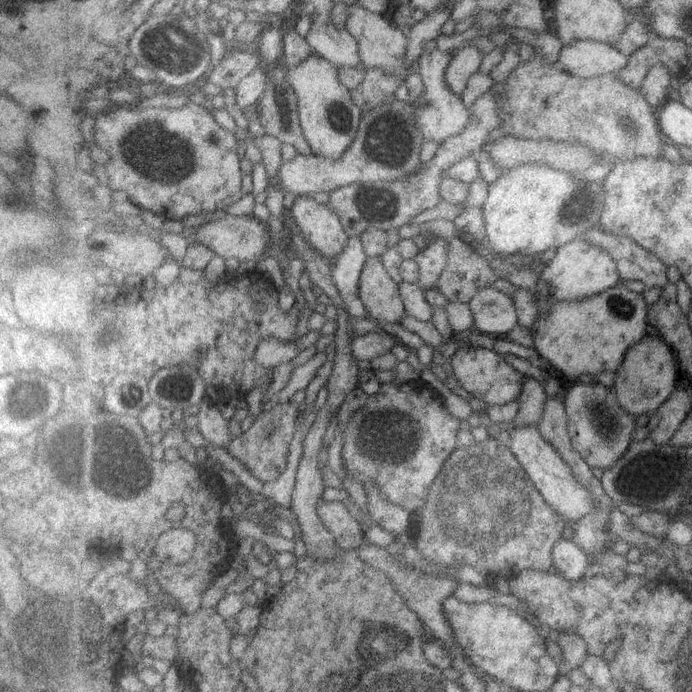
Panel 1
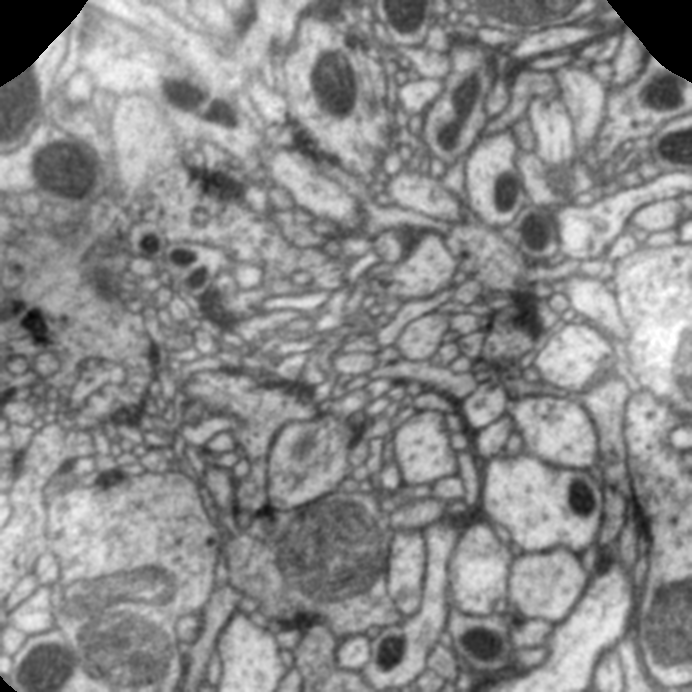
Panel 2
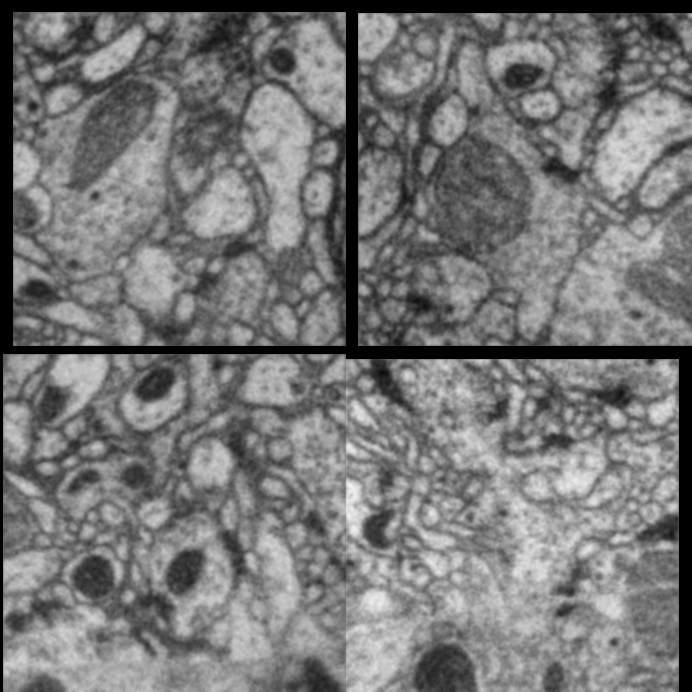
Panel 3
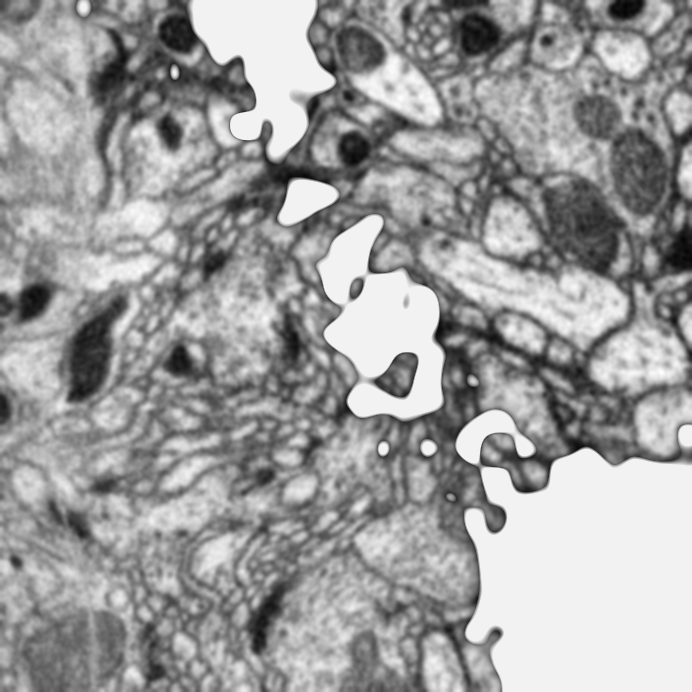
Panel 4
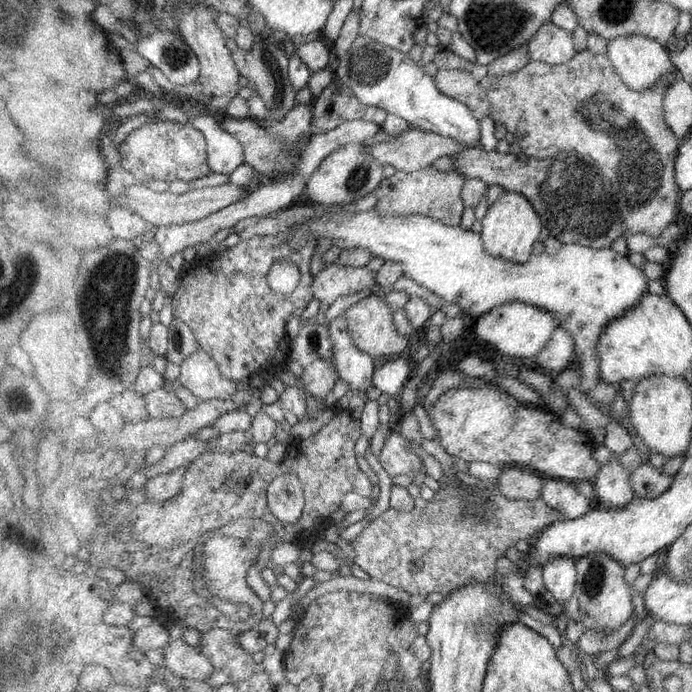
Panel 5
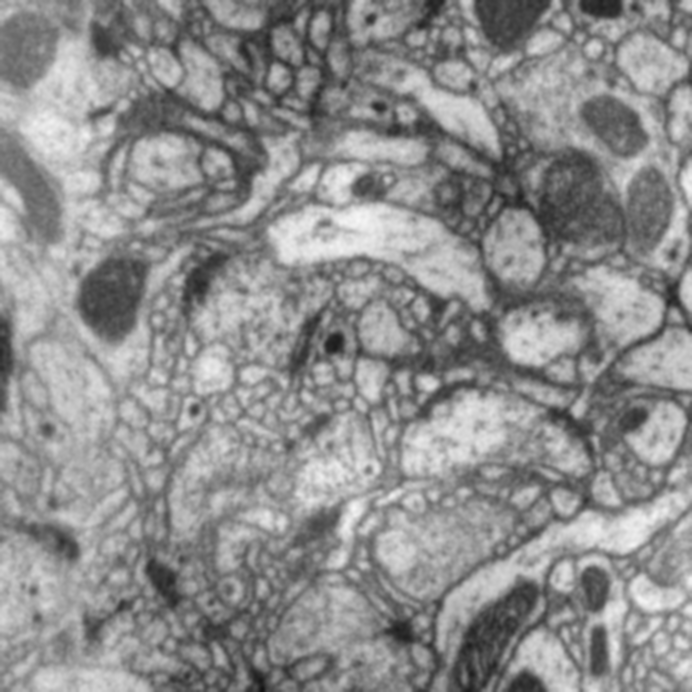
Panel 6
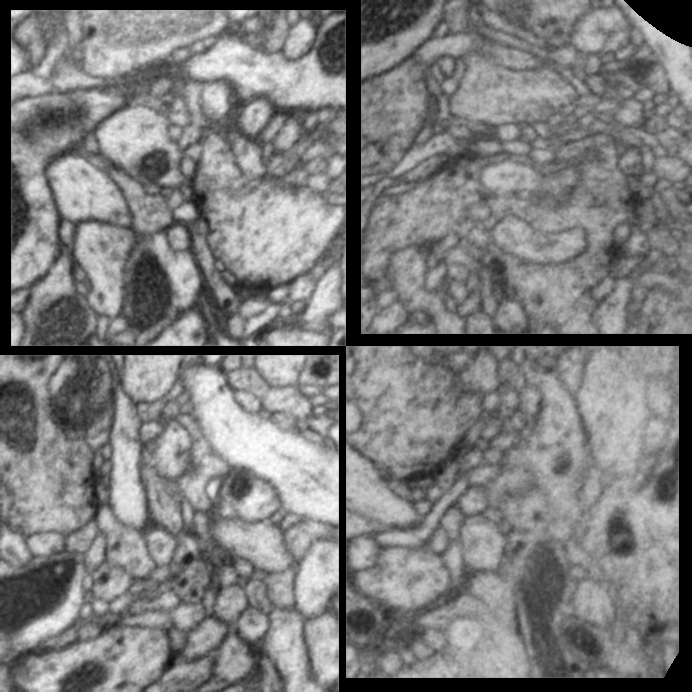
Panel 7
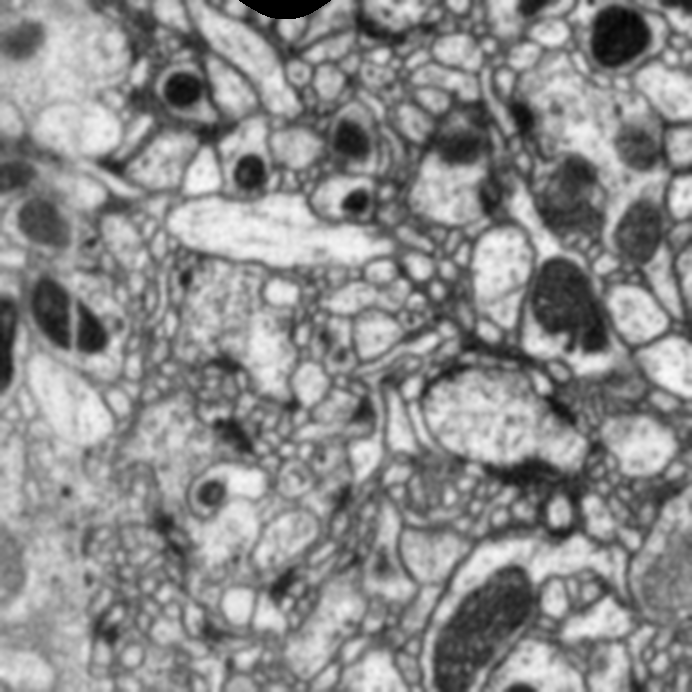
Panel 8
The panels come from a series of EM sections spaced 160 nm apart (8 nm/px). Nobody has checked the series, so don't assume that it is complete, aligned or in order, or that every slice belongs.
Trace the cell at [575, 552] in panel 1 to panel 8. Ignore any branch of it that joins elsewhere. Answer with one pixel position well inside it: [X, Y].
[555, 602]

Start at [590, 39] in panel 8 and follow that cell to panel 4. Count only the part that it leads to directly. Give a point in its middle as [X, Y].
[638, 9]

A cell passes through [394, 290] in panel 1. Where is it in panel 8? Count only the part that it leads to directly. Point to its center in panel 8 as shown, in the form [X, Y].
[379, 332]

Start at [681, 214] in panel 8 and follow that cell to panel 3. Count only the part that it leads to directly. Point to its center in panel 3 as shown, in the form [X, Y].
[113, 56]

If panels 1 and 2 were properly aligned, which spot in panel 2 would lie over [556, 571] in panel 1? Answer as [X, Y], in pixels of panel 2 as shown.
[342, 647]

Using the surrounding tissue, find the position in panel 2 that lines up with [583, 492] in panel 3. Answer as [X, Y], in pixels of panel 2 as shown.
[89, 393]

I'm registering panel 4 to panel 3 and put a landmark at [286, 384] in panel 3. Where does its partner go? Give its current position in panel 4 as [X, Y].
[313, 253]

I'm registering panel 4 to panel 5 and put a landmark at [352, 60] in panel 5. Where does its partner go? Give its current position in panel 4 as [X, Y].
[347, 42]

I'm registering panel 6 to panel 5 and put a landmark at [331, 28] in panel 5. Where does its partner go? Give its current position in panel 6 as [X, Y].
[316, 22]

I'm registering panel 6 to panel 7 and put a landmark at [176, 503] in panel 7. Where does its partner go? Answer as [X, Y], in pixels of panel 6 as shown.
[420, 143]

